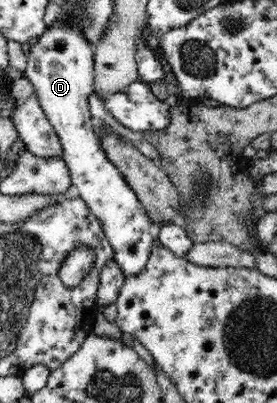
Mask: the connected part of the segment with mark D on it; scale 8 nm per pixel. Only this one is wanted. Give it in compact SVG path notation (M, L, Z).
M56 25L46 29L31 47L25 75L35 88L36 98L43 112L59 135L63 158L71 175L72 197L82 198L94 216L101 220L106 239L113 247L113 260L124 271L125 277L138 275L146 267L151 241L157 239L158 226L151 225L146 210L138 201L120 170L106 157L90 116L88 98L96 93L94 87L94 55L96 50L87 45L79 29Z

